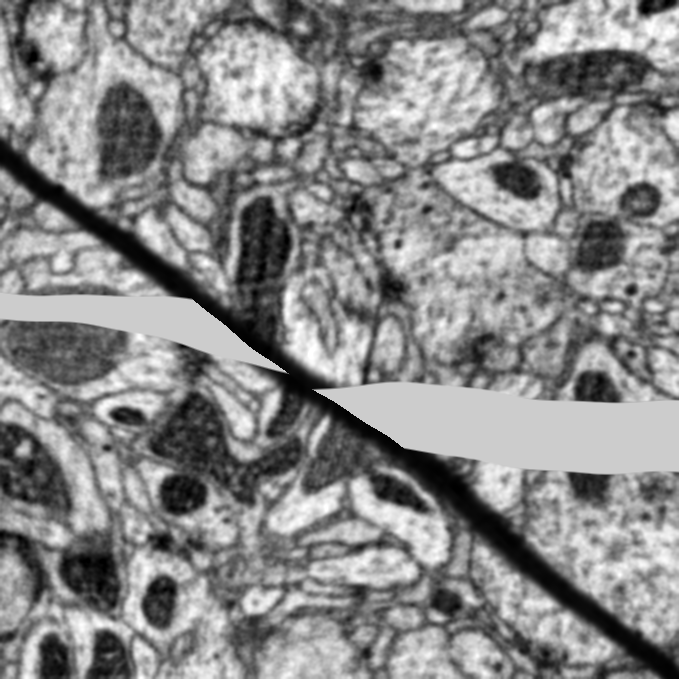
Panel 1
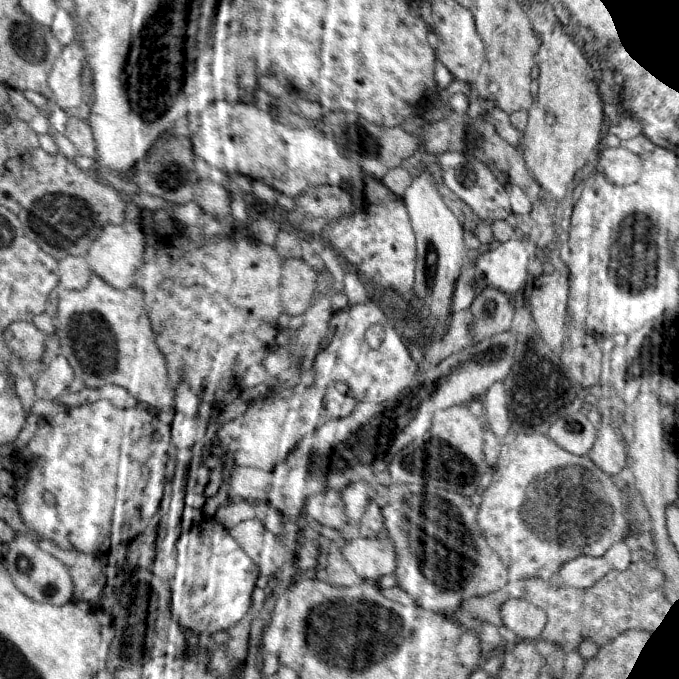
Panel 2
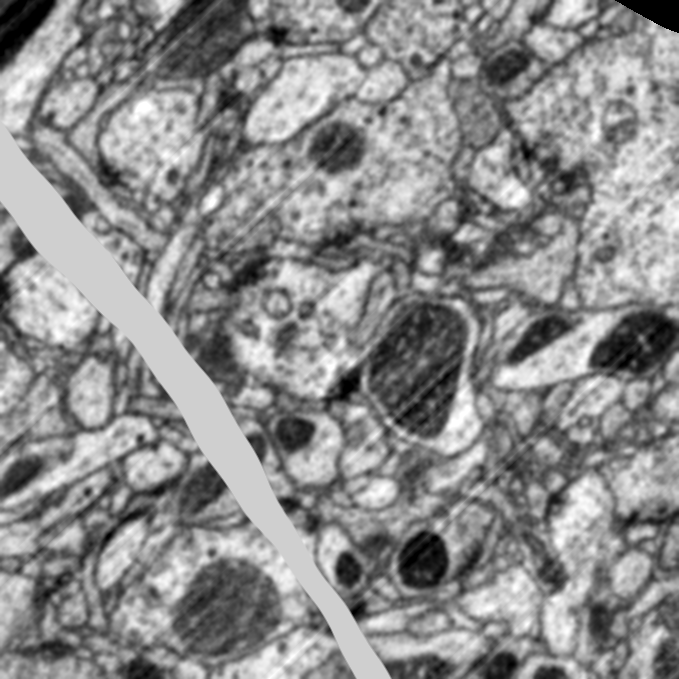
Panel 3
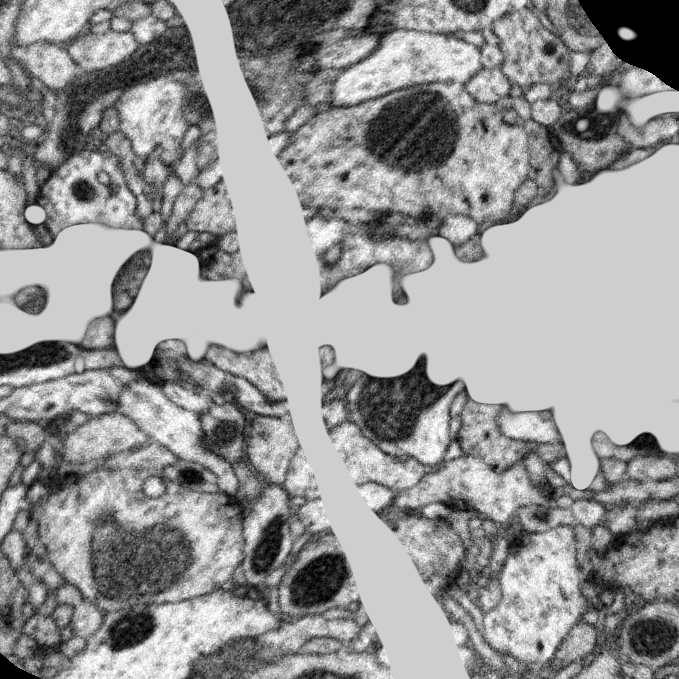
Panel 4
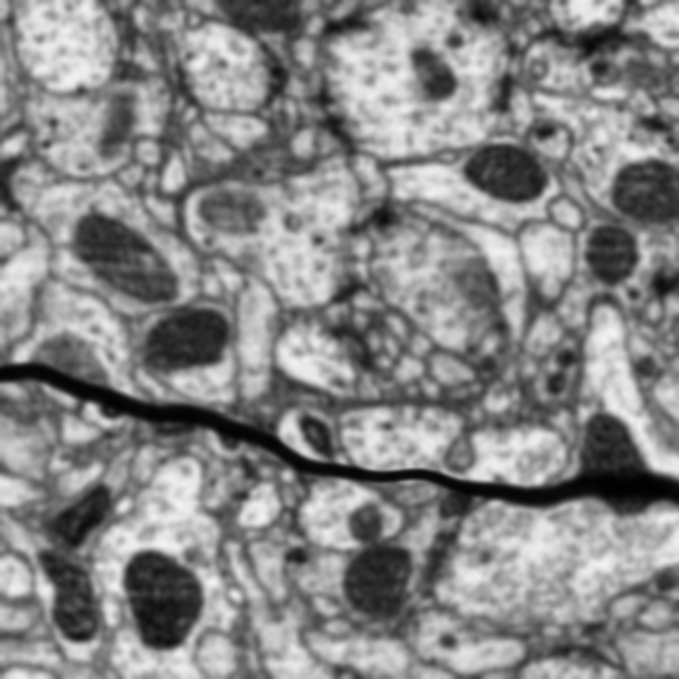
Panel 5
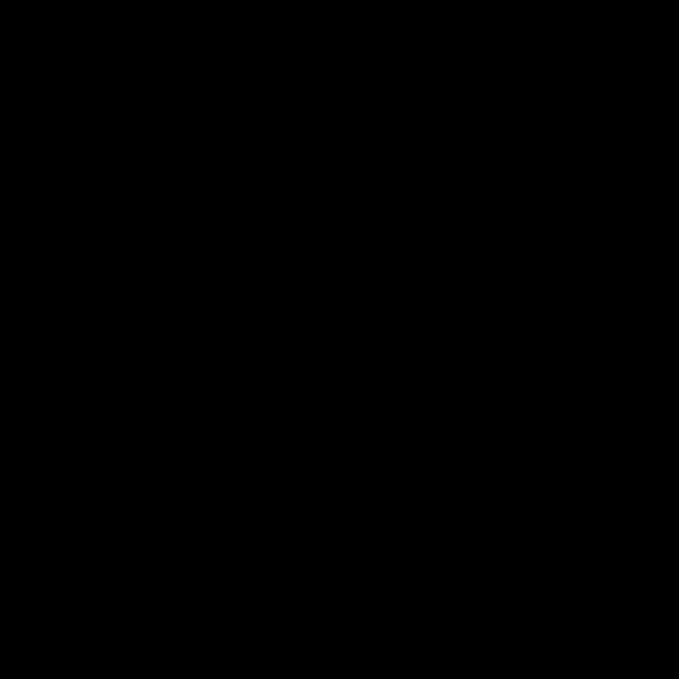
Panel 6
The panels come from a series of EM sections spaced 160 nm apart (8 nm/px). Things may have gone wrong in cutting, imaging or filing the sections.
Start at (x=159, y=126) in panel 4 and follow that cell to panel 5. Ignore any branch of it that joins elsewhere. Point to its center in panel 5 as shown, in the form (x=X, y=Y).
(x=432, y=78)

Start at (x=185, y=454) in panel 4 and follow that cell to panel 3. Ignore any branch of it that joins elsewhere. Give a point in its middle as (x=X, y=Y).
(x=150, y=467)

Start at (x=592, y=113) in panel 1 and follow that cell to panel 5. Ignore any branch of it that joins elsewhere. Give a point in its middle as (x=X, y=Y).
(x=550, y=140)

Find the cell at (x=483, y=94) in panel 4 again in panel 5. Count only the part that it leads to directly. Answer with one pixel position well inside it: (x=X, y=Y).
(x=549, y=250)

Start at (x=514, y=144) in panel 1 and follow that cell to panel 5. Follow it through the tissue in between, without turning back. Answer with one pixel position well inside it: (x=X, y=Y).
(x=524, y=113)

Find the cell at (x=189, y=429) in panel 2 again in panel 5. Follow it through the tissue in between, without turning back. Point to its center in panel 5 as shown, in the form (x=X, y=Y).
(x=369, y=170)

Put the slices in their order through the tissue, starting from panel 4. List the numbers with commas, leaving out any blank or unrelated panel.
4, 3, 1, 2, 5

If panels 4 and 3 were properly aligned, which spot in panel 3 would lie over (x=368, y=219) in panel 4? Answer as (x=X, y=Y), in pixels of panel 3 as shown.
(x=323, y=237)

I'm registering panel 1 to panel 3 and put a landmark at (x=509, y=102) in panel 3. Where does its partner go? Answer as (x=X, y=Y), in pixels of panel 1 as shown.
(x=593, y=374)

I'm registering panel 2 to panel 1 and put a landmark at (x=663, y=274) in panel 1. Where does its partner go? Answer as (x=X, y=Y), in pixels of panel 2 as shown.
(x=14, y=150)

